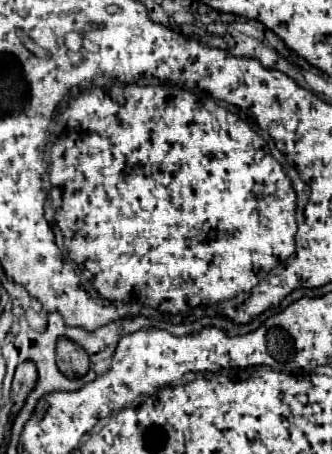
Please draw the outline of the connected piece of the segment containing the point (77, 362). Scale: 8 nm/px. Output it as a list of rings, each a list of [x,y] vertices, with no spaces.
[[[59,337],[57,341],[57,367],[67,377],[81,377],[89,369],[89,357],[81,345],[69,341],[67,337]]]

